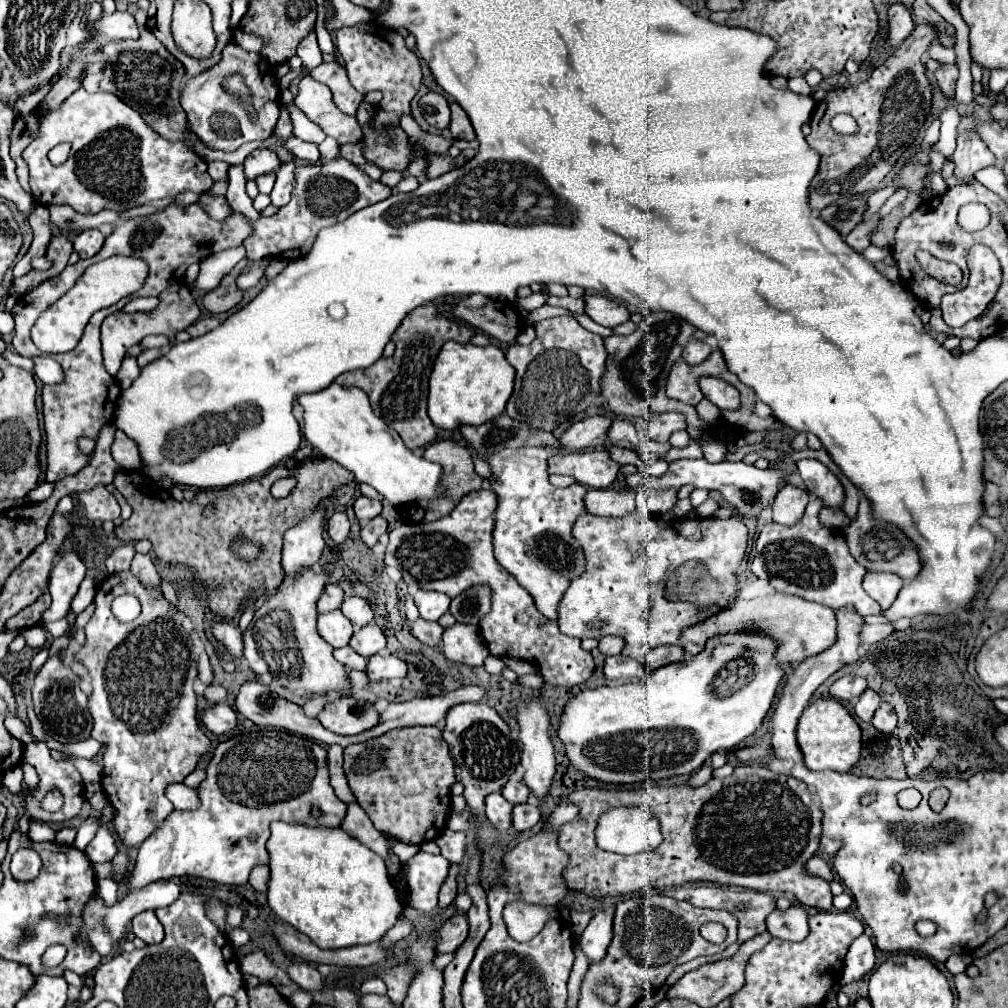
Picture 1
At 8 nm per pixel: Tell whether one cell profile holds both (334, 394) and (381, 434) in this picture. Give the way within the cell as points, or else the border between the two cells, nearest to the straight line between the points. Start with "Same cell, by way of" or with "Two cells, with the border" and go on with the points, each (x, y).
Same cell, by way of (351, 411), (368, 440)

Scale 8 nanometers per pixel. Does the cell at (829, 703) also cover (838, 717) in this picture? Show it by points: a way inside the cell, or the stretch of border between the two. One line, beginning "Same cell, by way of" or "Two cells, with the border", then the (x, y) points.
Same cell, by way of (831, 710)

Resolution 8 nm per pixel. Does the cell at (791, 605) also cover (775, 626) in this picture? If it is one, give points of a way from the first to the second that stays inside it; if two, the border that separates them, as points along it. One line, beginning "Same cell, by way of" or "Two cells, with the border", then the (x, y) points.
Same cell, by way of (780, 615)

